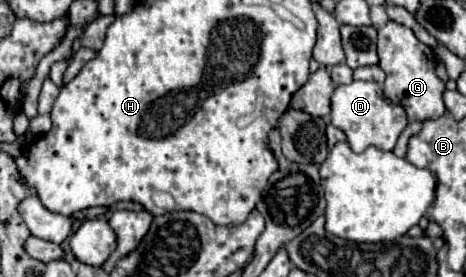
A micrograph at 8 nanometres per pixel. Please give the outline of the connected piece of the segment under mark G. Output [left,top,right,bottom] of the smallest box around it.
[378,21,446,121]

